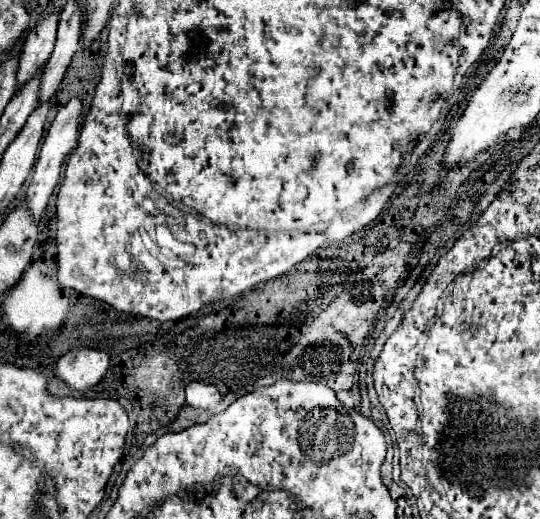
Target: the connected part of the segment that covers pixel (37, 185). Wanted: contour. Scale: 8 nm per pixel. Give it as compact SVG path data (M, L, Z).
M75 96L71 98L55 116L55 122L51 124L47 136L45 136L45 142L41 146L41 154L39 154L39 160L35 164L35 174L33 174L33 180L27 188L27 206L31 210L31 218L35 224L39 224L39 218L47 206L47 200L49 196L53 194L53 188L59 184L59 174L61 174L61 164L63 160L69 156L69 152L77 146L77 134L79 134L79 118L81 118L81 96Z

